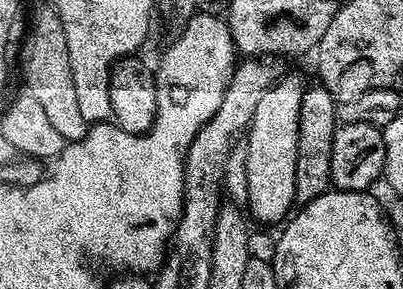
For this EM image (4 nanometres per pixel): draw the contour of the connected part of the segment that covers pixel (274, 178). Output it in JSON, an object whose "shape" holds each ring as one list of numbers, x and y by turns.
{"shape":[[287,74,270,87,260,100,256,113,251,119,248,136,245,140,248,149,248,197,245,206,250,207,249,214,259,219,259,224,270,225,277,219,285,220,295,206,294,186,296,185,296,153,298,152,298,122,302,112,302,93,304,82,298,75]]}

